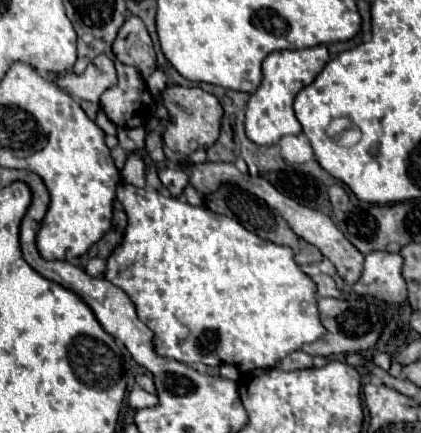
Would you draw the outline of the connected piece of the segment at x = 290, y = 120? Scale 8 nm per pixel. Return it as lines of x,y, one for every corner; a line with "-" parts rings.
325,46
305,50
279,50
271,52
263,60
263,82
251,94
245,114
245,132
251,142
255,142
257,146
273,146
283,136
297,136
301,132
301,124
293,112
293,100
301,88
309,86
317,78
317,74
325,68
327,60
329,52

